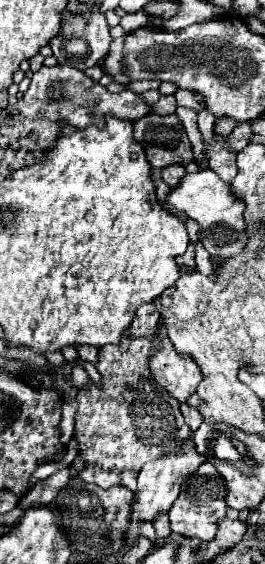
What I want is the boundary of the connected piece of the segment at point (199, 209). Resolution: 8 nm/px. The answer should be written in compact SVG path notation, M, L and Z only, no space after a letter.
M199 170L195 174L187 174L183 182L173 188L167 196L167 204L175 206L179 212L185 212L189 218L193 218L199 224L199 242L203 248L217 258L233 258L239 256L247 244L245 234L245 204L231 194L229 182L223 182L215 172L211 170Z

